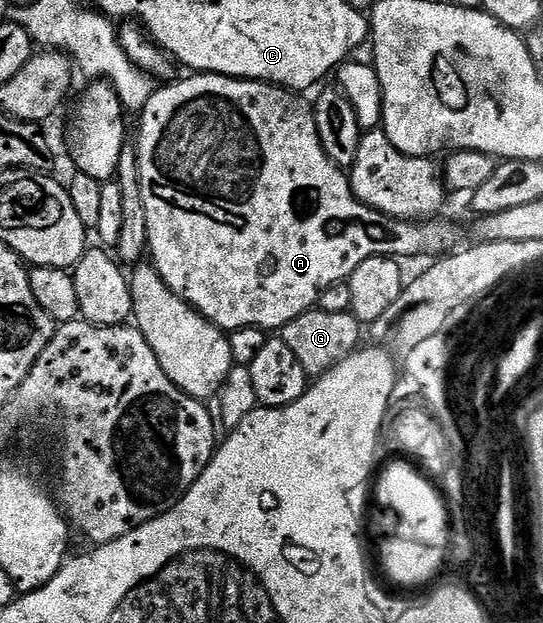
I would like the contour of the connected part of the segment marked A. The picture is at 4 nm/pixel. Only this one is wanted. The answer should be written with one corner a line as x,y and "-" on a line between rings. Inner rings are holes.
189,74
186,80
174,79
172,82
166,83
164,86
158,87
154,91
152,98
147,102
147,106
139,114
141,125
137,128
137,137
135,143
137,146
137,161
139,162
139,190
143,194
143,210
147,214
147,234
149,235
149,246
147,249
148,259
151,261
153,268
159,274
159,278
163,278
163,282
173,291
179,298
183,298
192,306
195,311
205,319
210,320
217,328
224,330
226,333
234,332
240,328
247,326
255,326
266,330
280,330
287,326
287,322
291,322
295,318
299,318
305,312
316,309
318,307
323,290
327,290
333,284
340,284
348,281
349,276
359,266
359,262
367,262
367,258
372,256
392,256
394,258
402,258
401,256
421,256
424,252
437,252
435,254
444,253
446,250
452,249
453,243
457,240
457,232
442,218
430,218
420,222
411,220
397,220
393,216
384,216
382,212
377,212
374,208
368,208
359,197
353,192
353,187
349,184
348,175
335,162
331,162
327,158
327,154
323,150
323,142
319,138
319,130
315,122
315,114
313,113
314,105
304,100
304,95
298,94
296,91
288,88
282,88
275,84
267,84
263,80
238,80
236,76
218,76
216,74

